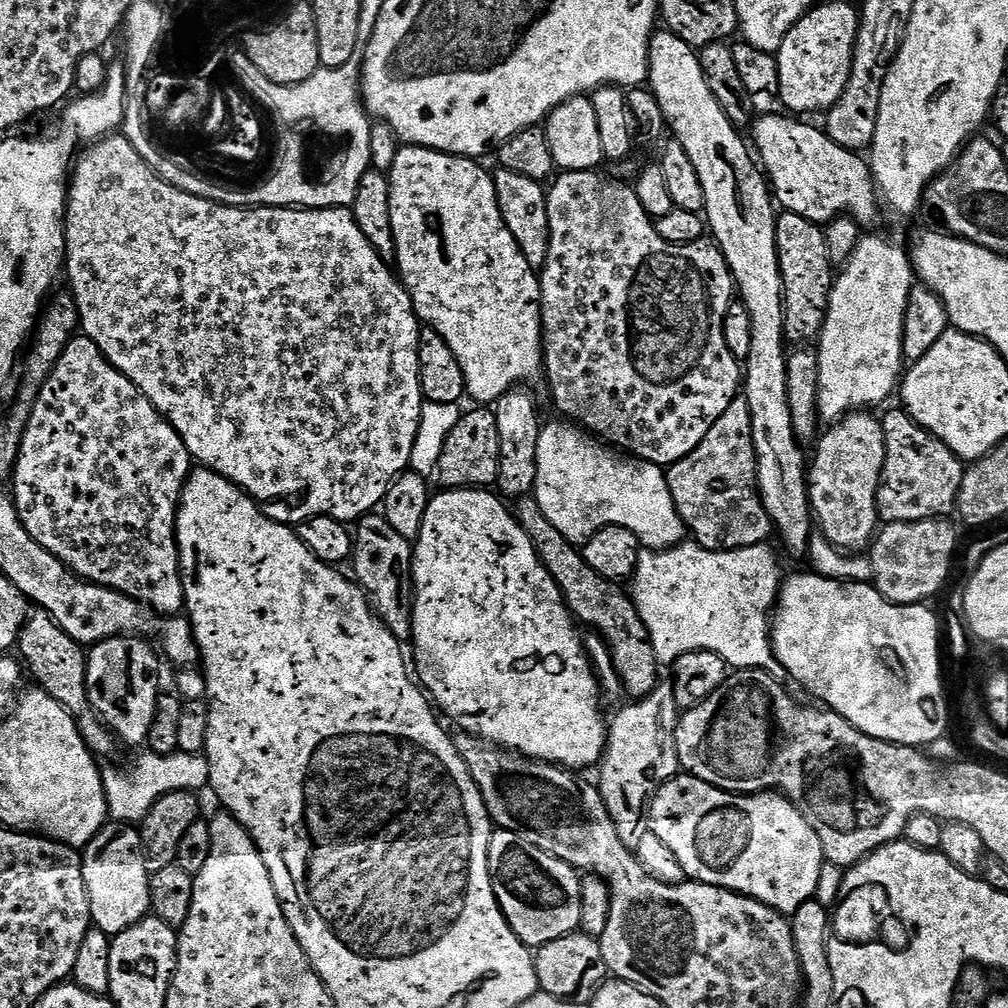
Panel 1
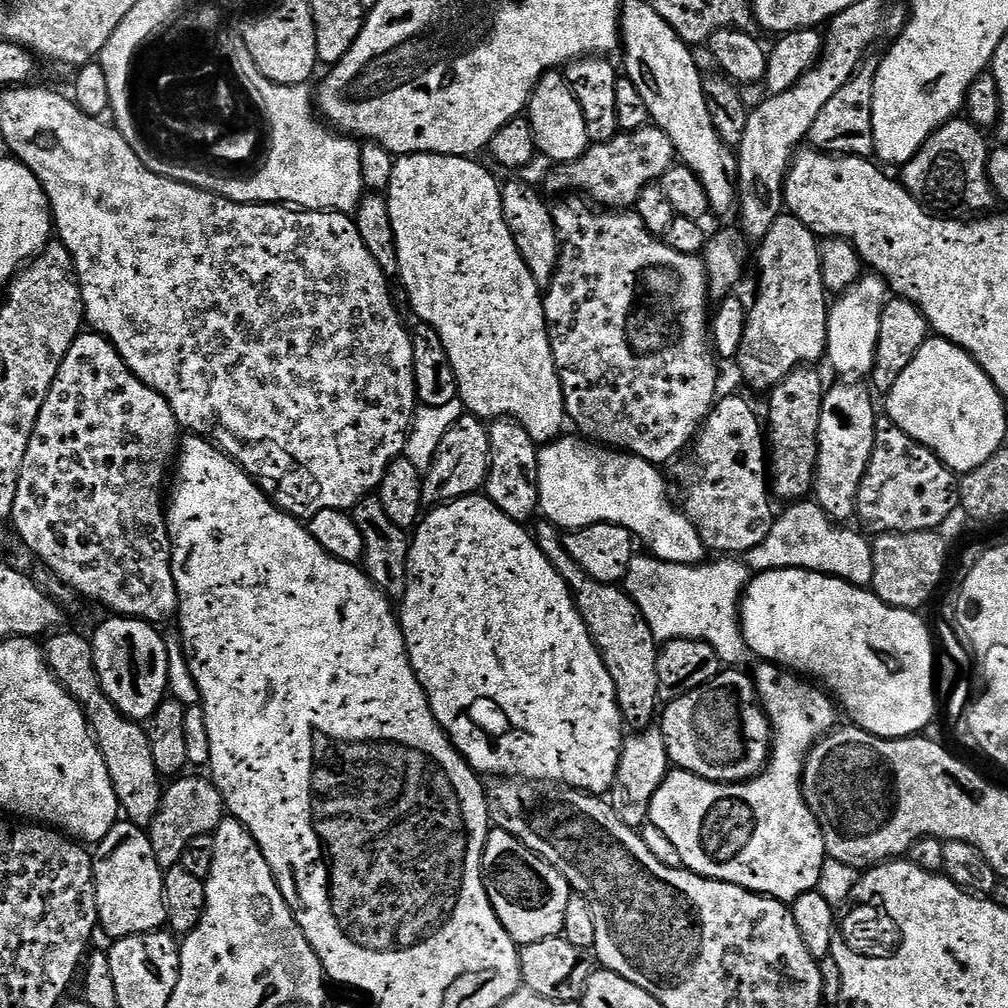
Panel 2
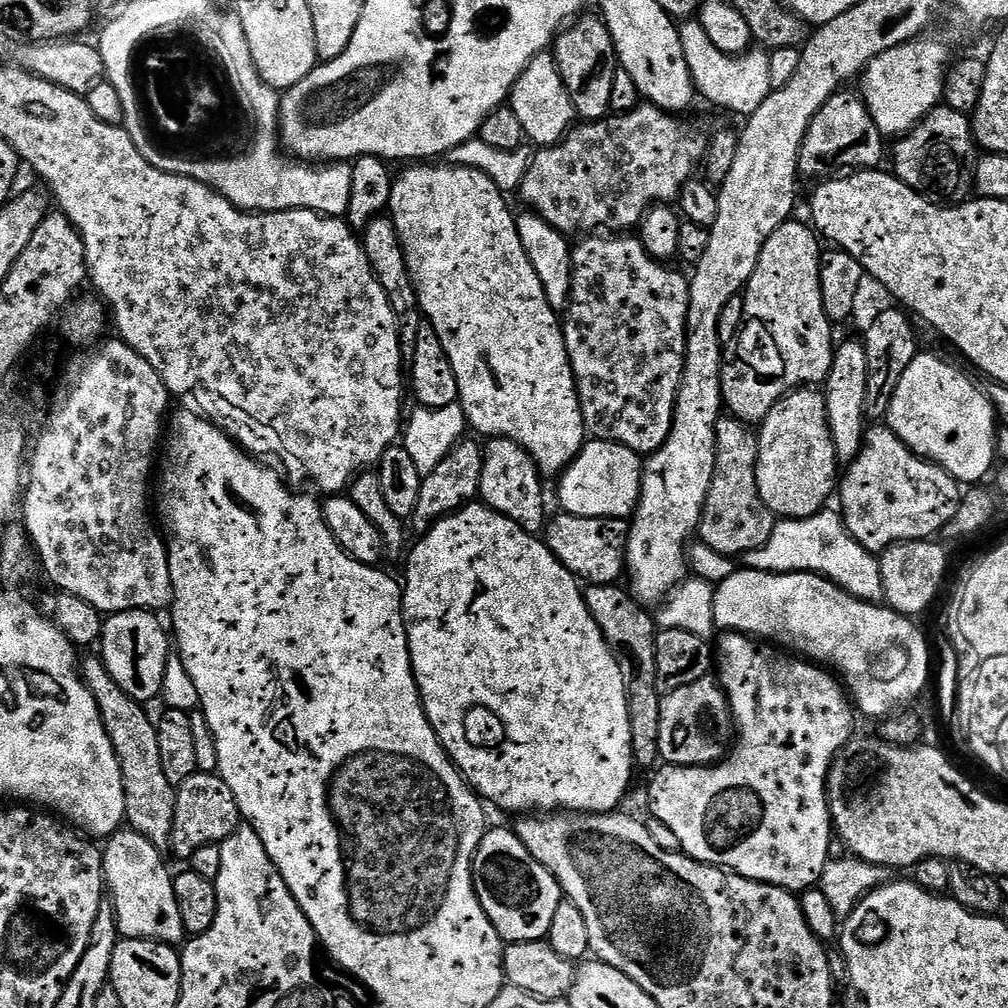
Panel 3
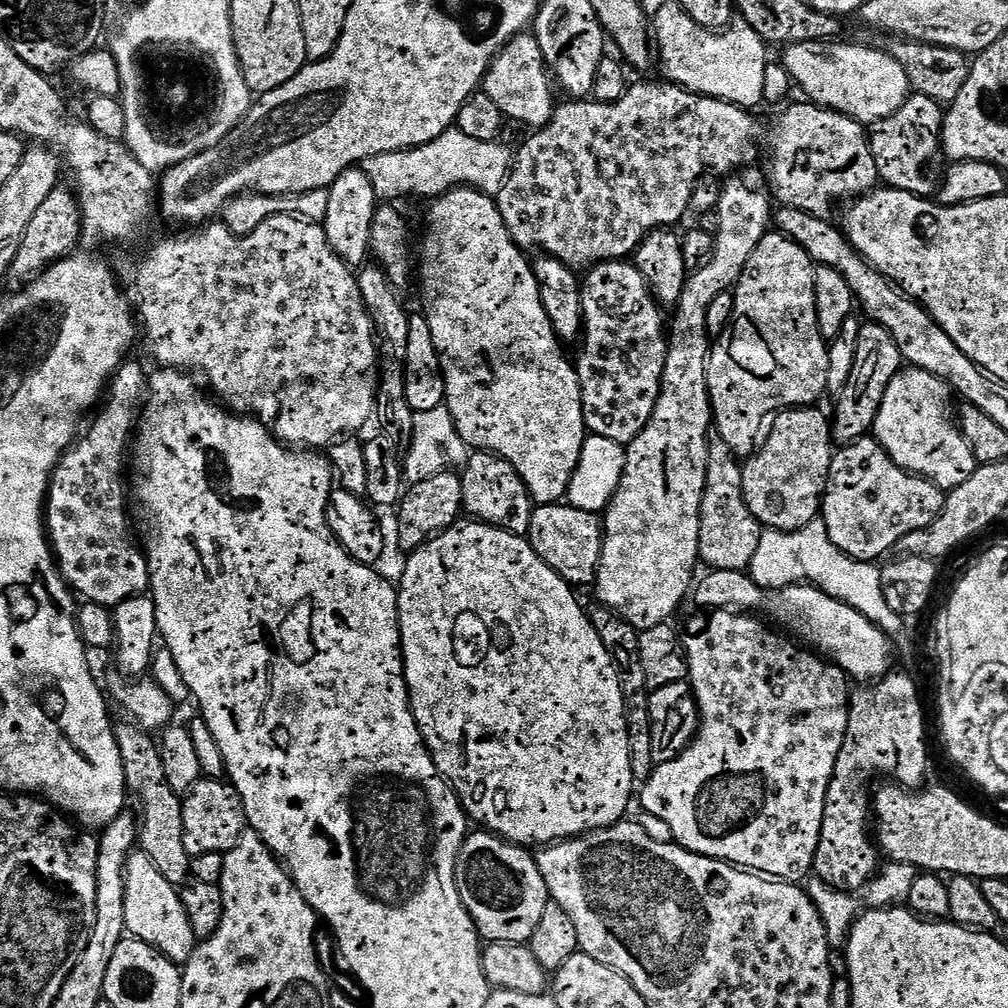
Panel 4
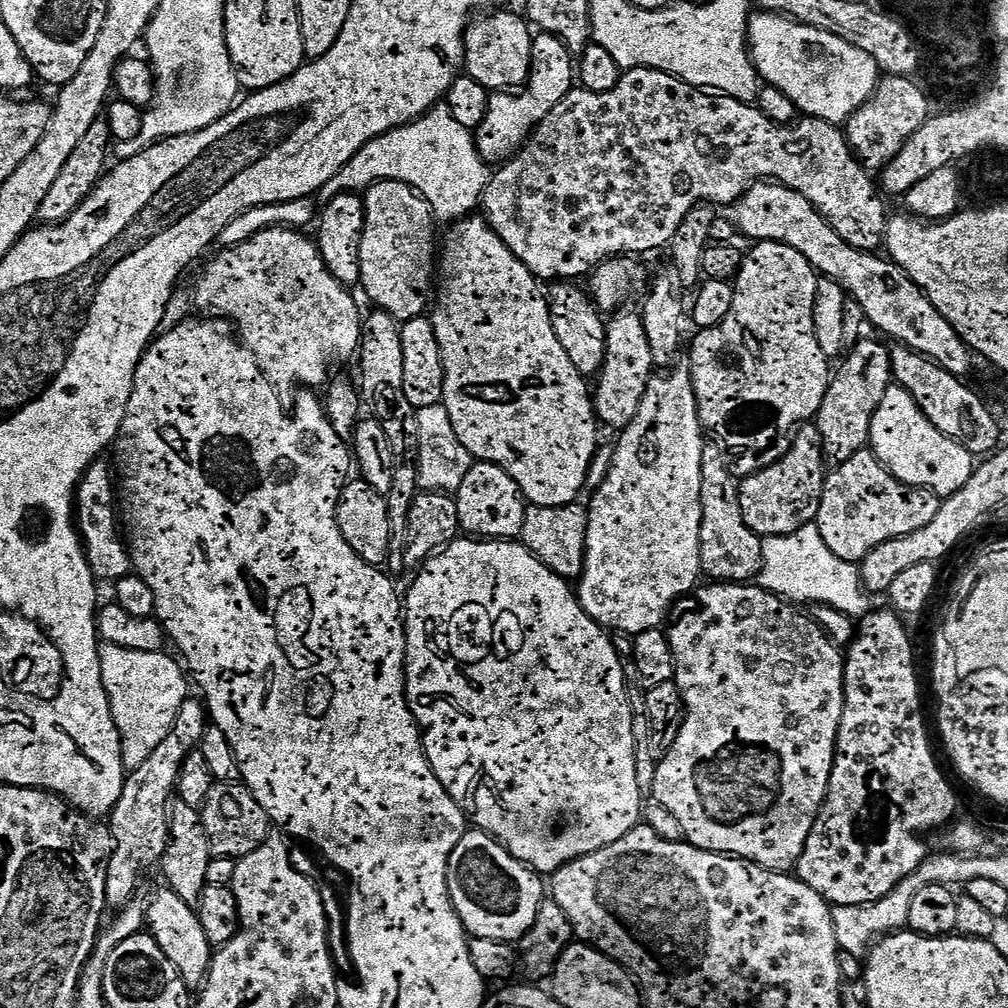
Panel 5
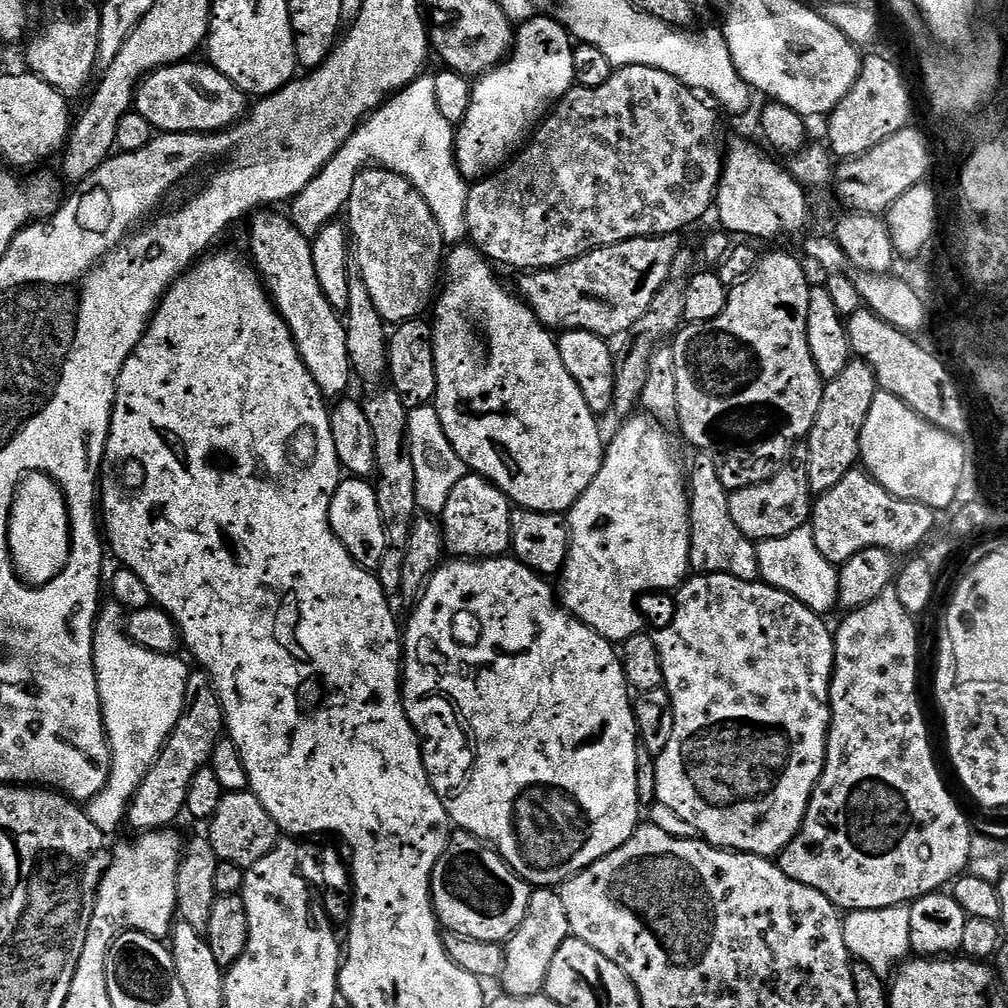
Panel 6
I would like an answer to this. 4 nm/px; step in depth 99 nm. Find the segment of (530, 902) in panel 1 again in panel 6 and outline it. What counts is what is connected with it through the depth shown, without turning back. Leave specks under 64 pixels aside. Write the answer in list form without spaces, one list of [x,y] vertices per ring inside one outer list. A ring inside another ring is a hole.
[[[457,831],[449,839],[448,847],[436,859],[432,871],[432,908],[436,911],[437,921],[449,932],[462,934],[466,938],[478,938],[482,942],[499,944],[514,935],[526,918],[526,906],[532,893],[530,885],[498,853],[469,832]]]

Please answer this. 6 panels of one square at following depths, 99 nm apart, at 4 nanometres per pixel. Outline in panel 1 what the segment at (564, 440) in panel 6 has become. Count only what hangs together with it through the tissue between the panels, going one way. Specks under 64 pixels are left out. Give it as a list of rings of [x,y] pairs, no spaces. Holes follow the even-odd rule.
[[[404,146],[401,147],[398,158],[394,158],[394,166],[392,171],[387,173],[387,177],[390,186],[390,222],[394,226],[396,243],[394,264],[398,269],[399,279],[412,299],[412,309],[427,327],[442,334],[450,350],[454,350],[454,358],[458,358],[458,366],[462,366],[465,393],[469,397],[473,396],[477,405],[492,406],[511,388],[527,385],[527,380],[541,375],[544,367],[544,331],[540,329],[540,278],[537,269],[532,268],[530,262],[526,262],[518,242],[514,242],[514,234],[506,230],[506,222],[502,218],[496,197],[495,179],[490,172],[476,164],[479,163],[467,156],[452,156],[449,152],[435,152],[433,148]]]

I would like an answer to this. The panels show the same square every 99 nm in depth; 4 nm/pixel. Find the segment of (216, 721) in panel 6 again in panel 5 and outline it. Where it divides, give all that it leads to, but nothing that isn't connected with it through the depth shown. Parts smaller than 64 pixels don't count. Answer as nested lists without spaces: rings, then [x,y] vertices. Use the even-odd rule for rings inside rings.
[[[189,698],[182,702],[182,706],[178,710],[178,718],[174,722],[170,734],[166,734],[166,738],[162,738],[158,750],[154,750],[154,754],[150,754],[150,758],[146,758],[146,762],[142,762],[142,766],[133,768],[127,773],[122,794],[116,805],[112,807],[110,813],[112,850],[108,855],[106,865],[106,894],[104,895],[109,909],[119,910],[127,907],[133,899],[132,894],[140,884],[140,875],[143,874],[144,867],[151,860],[152,863],[159,861],[164,854],[165,846],[168,844],[168,805],[174,799],[178,774],[182,770],[182,762],[186,762],[189,754],[199,749],[204,732],[210,727],[207,707],[199,699],[196,700]]]

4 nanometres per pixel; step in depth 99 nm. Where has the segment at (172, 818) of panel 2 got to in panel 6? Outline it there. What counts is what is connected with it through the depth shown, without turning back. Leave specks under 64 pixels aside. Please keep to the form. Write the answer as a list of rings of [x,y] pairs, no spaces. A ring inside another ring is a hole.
[[[251,790],[242,792],[225,792],[222,802],[218,802],[218,810],[207,821],[206,839],[214,850],[217,861],[225,864],[247,866],[258,858],[272,852],[282,833],[280,827],[270,818],[266,806],[258,802]]]

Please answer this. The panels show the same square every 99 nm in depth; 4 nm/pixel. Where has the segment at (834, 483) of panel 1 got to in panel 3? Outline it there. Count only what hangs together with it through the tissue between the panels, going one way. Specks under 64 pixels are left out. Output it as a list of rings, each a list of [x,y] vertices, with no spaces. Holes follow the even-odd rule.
[[[859,339],[848,340],[845,344],[837,343],[832,354],[832,365],[828,371],[828,378],[822,385],[826,398],[826,414],[830,434],[834,438],[834,450],[837,461],[847,466],[860,452],[864,444],[866,431],[866,378],[868,377],[868,359],[863,343]]]

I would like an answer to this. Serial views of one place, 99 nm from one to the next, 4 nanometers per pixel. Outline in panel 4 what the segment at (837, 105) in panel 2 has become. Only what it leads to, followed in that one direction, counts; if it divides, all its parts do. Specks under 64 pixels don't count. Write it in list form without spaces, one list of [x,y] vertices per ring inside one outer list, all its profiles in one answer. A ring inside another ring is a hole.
[[[803,103],[794,105],[768,136],[766,180],[781,205],[828,218],[839,200],[848,202],[868,195],[881,178],[865,125],[819,104]]]

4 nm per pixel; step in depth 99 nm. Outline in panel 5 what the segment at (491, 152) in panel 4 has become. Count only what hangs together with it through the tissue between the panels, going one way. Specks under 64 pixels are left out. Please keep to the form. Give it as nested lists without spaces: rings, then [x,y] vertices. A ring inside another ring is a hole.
[[[441,102],[414,123],[390,130],[362,146],[355,160],[346,162],[322,192],[328,198],[343,192],[360,194],[378,180],[397,180],[423,196],[437,221],[455,222],[477,211],[489,179],[490,168],[476,148],[475,135],[454,122],[447,103]]]

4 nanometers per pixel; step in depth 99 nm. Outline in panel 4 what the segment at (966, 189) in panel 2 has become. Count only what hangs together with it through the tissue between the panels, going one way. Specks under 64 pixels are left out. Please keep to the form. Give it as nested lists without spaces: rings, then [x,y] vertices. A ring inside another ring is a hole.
[[[912,94],[894,115],[871,125],[870,139],[874,162],[878,166],[881,181],[887,187],[913,192],[914,195],[925,198],[937,195],[938,180],[932,177],[932,168],[928,163],[936,155],[941,155],[945,115],[945,109],[938,102]]]

